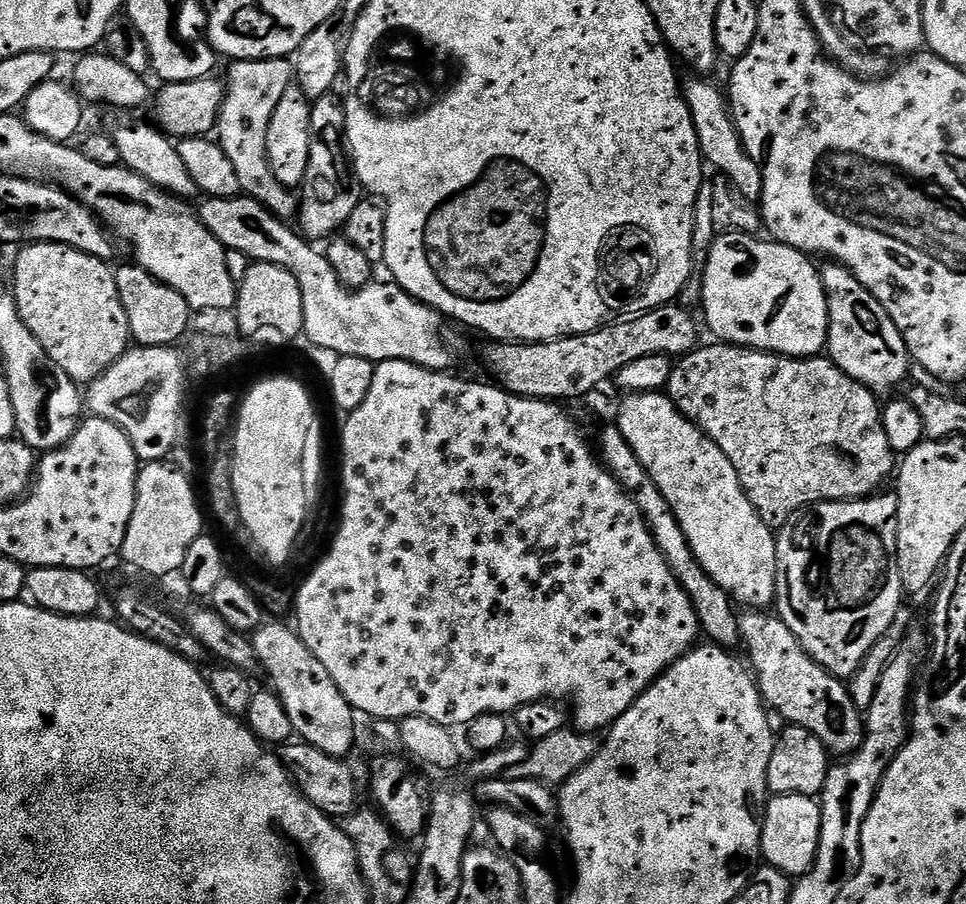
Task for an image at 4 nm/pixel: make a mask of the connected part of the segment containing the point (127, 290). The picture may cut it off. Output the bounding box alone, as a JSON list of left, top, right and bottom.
[115,262,194,348]

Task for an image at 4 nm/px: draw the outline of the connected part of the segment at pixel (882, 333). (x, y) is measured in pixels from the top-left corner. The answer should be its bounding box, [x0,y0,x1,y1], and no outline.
[819,262,910,394]

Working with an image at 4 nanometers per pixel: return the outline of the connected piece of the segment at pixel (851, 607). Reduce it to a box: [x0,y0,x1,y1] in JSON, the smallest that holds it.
[775,494,906,678]

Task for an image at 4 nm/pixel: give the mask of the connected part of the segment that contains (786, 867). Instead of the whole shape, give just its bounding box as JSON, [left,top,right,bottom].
[760,795,820,878]

